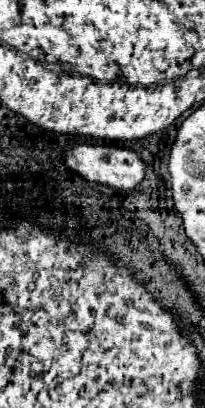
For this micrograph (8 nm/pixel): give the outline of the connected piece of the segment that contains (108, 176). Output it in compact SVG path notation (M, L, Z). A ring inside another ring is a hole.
M79 144L73 150L69 150L69 154L65 156L65 164L71 172L83 176L85 180L91 182L101 182L119 190L131 190L135 188L143 176L145 176L145 164L141 162L141 158L127 148L119 148L119 146L91 146L91 144Z

